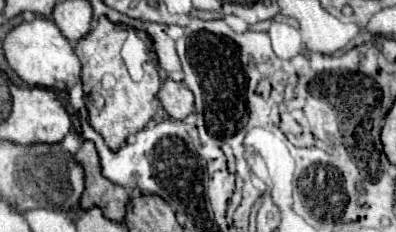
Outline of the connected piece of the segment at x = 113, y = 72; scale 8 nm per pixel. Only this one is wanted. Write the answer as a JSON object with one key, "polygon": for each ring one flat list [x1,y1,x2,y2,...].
{"polygon":[[102,16,98,24,88,32,88,36,74,46,74,52,82,62,82,86,86,96,88,122,96,132,104,136,106,144,114,152,126,142,128,134,142,130,154,118,156,108,160,106,160,102,156,100,160,88,156,64,154,62,148,64,144,78,140,82,134,82,120,56,124,34,126,34,124,26,112,24,108,22,108,18]]}

